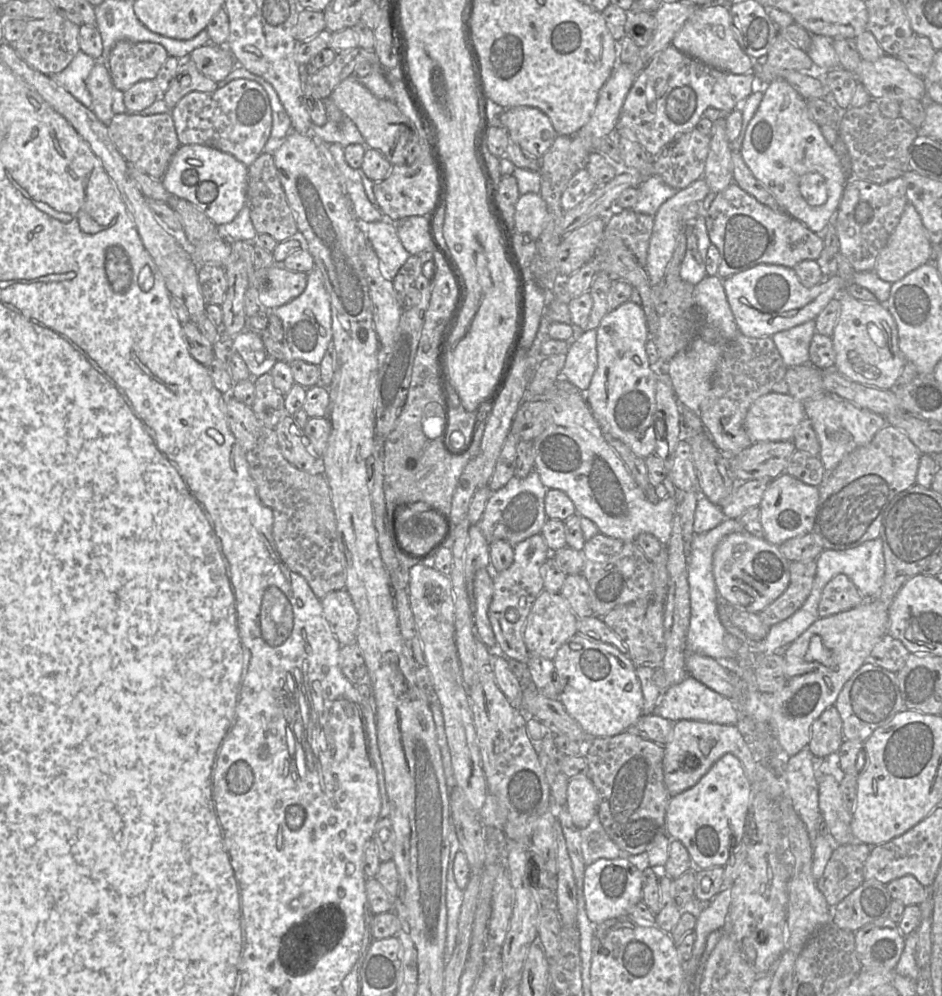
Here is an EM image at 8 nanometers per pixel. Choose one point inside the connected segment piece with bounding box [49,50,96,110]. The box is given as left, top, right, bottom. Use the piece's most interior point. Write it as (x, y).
(73, 78)

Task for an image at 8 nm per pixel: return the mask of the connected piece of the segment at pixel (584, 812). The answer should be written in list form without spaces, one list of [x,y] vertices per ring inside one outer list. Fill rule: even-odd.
[[[576,775],[569,779],[566,808],[579,829],[587,827],[598,814],[598,793],[588,776]]]

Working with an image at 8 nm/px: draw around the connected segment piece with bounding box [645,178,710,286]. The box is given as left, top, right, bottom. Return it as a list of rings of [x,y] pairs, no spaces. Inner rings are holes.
[[[700,178],[687,188],[677,191],[659,207],[654,216],[645,266],[652,286],[659,284],[665,277],[678,236],[684,229],[682,220],[684,209],[691,203],[704,200],[709,192],[706,181]]]

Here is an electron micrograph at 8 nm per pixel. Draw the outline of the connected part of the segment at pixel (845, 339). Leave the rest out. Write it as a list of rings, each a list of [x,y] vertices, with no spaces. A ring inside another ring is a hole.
[[[847,287],[838,294],[837,299],[841,304],[841,312],[831,336],[835,351],[834,368],[856,383],[882,390],[893,390],[907,362],[899,349],[898,329],[894,318],[885,304],[857,300],[847,292]],[[869,323],[881,329],[886,340],[884,347],[877,346],[871,339],[867,329]]]

